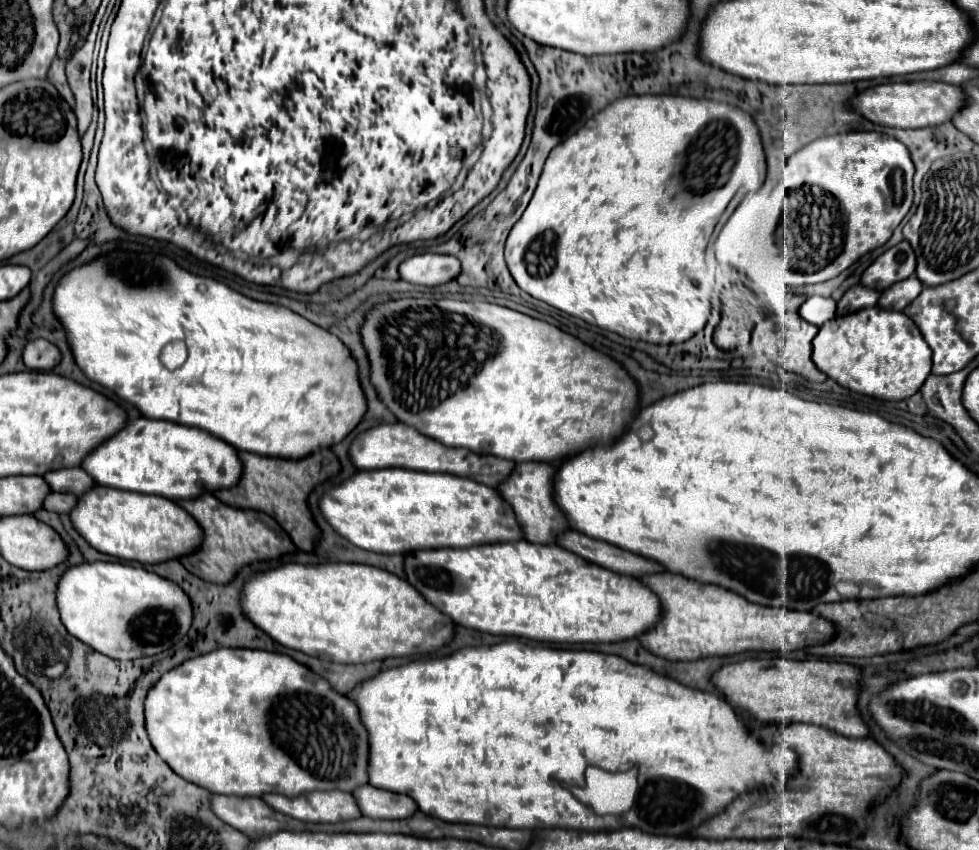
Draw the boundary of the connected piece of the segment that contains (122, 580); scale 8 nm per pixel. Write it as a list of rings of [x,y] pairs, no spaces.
[[[120,562],[70,566],[56,584],[56,606],[68,634],[116,660],[160,654],[176,644],[192,624],[190,600],[174,582]]]

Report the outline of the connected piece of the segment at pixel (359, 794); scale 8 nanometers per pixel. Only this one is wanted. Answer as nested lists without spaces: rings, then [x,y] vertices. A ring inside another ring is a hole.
[[[370,784],[356,788],[352,792],[352,796],[356,798],[356,804],[358,804],[362,816],[368,816],[368,818],[400,820],[400,818],[412,816],[418,810],[416,802],[410,796],[406,796],[406,794],[398,796],[396,792],[380,790]],[[398,800],[400,800],[400,804],[398,804]]]

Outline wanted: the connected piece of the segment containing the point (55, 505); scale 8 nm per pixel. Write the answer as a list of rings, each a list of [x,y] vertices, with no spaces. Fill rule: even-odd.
[[[50,492],[44,498],[42,508],[56,512],[56,514],[68,514],[76,504],[76,496],[74,494],[58,494],[58,492]]]

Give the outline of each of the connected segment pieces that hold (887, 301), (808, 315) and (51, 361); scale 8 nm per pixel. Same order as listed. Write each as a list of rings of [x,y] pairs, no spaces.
[[[912,276],[912,278],[906,278],[904,282],[896,282],[896,286],[890,286],[888,290],[884,290],[878,300],[878,306],[884,310],[902,312],[920,292],[922,292],[922,282],[916,276]]]
[[[810,296],[800,306],[798,314],[806,322],[812,322],[816,326],[822,326],[824,322],[828,322],[828,320],[834,318],[834,314],[836,314],[836,302],[832,298],[824,298],[824,296]]]
[[[42,338],[30,340],[22,350],[22,362],[30,370],[50,370],[60,362],[60,352],[54,344]]]

